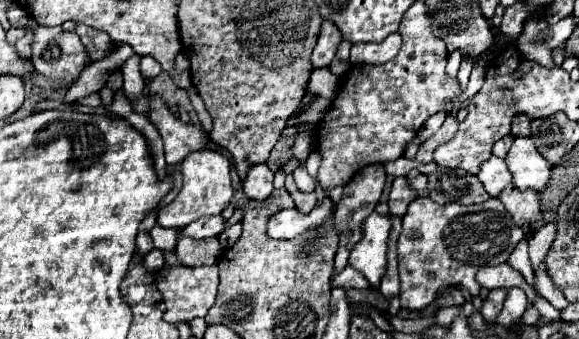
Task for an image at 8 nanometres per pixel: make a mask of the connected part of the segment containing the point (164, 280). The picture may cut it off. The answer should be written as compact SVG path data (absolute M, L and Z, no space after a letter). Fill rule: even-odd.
M168 265L158 273L158 289L164 295L166 323L178 323L178 321L192 321L196 317L206 317L210 307L216 301L216 287L218 287L218 267L184 267L184 265Z

